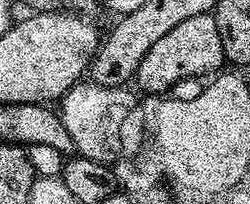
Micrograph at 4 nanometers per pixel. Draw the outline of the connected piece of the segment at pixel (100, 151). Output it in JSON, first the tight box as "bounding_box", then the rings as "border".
{"bounding_box":[60,81,137,161],"border":[[[80,81],[63,96],[61,106],[60,121],[75,142],[76,152],[85,159],[111,161],[120,154],[119,142],[127,135],[127,111],[136,110],[137,99],[123,87],[101,87],[94,81]]]}

